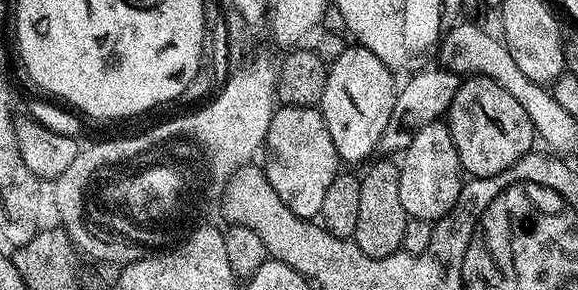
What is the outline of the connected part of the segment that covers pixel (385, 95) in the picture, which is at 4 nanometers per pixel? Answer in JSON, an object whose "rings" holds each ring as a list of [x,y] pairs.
{"rings":[[[360,46],[345,47],[337,61],[329,65],[327,90],[323,90],[319,111],[327,122],[337,155],[344,163],[345,160],[349,164],[368,161],[378,151],[377,143],[383,138],[383,130],[387,130],[397,97],[398,85],[393,84],[392,75],[388,64]]]}

